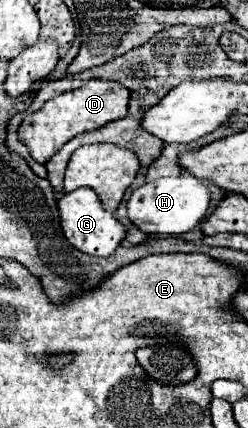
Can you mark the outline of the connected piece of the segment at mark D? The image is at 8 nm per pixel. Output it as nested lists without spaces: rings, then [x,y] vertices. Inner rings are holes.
[[[98,79],[86,81],[80,89],[62,93],[62,95],[46,101],[40,111],[26,115],[22,125],[18,127],[18,139],[28,147],[34,161],[48,163],[50,157],[64,143],[74,139],[78,133],[94,131],[94,129],[104,127],[110,121],[126,117],[128,99],[130,99],[130,91],[116,81],[98,81]]]

